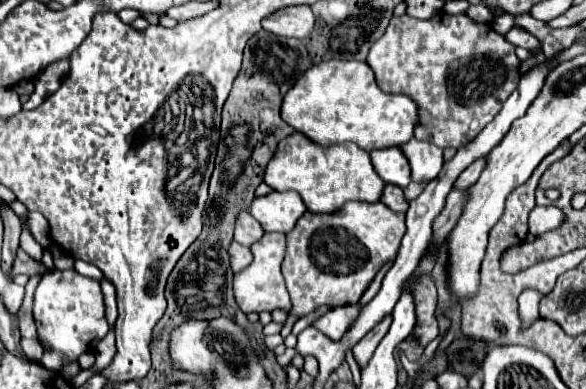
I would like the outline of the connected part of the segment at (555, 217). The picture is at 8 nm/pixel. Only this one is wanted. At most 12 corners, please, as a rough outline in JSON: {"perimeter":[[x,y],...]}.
{"perimeter":[[535,206],[529,232],[539,236],[565,222],[557,206]]}

